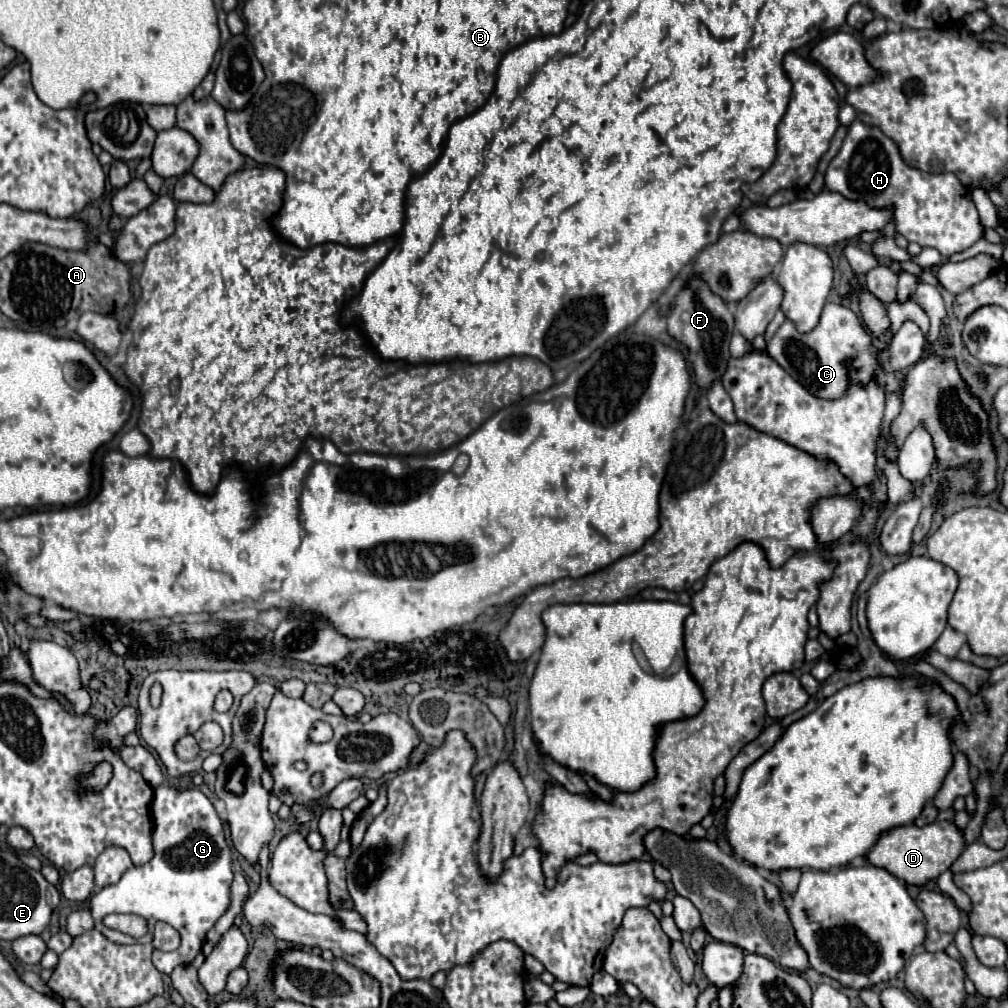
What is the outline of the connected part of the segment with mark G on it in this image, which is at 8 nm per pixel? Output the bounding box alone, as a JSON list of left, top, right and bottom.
[90,785,232,973]

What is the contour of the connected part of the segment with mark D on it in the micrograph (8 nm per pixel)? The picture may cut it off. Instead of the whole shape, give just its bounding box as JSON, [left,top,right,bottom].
[868,821,966,887]

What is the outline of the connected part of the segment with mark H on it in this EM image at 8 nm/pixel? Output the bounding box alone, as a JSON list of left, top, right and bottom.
[826,121,982,257]

